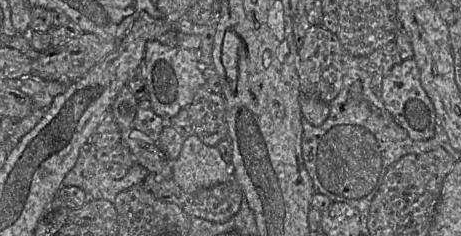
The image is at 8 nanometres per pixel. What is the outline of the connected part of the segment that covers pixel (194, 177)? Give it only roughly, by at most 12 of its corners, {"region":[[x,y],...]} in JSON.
{"region":[[185,138],[172,178],[188,193],[231,175],[218,148]]}

